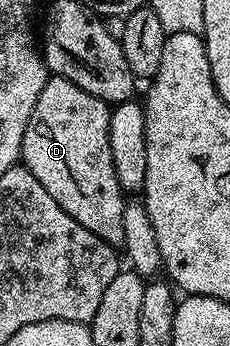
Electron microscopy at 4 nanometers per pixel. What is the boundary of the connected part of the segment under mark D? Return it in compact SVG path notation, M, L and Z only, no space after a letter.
M49 77L48 83L42 88L42 96L38 96L38 104L34 104L34 112L30 116L30 120L26 124L26 132L22 136L22 148L20 149L20 157L22 165L34 176L34 180L38 180L38 184L42 184L42 188L46 188L46 192L50 192L50 196L54 196L54 200L60 205L64 211L68 213L78 224L82 224L82 228L86 228L90 232L94 232L94 236L98 236L102 240L109 242L111 246L123 247L123 210L126 203L125 191L120 189L118 184L118 176L114 172L114 156L110 156L110 116L112 115L110 106L107 102L92 96L90 92L83 91L78 84L72 83L68 79L61 77Z

